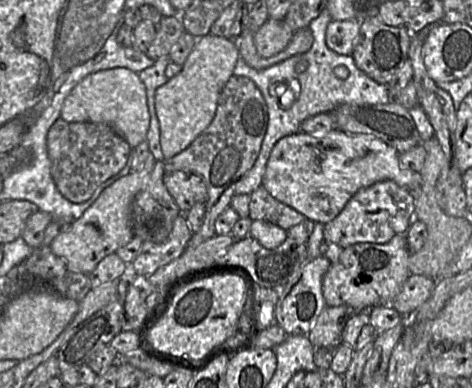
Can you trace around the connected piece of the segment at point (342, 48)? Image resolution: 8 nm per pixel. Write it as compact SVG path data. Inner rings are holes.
M331 20L327 25L325 43L333 52L340 55L351 55L358 36L361 20Z

